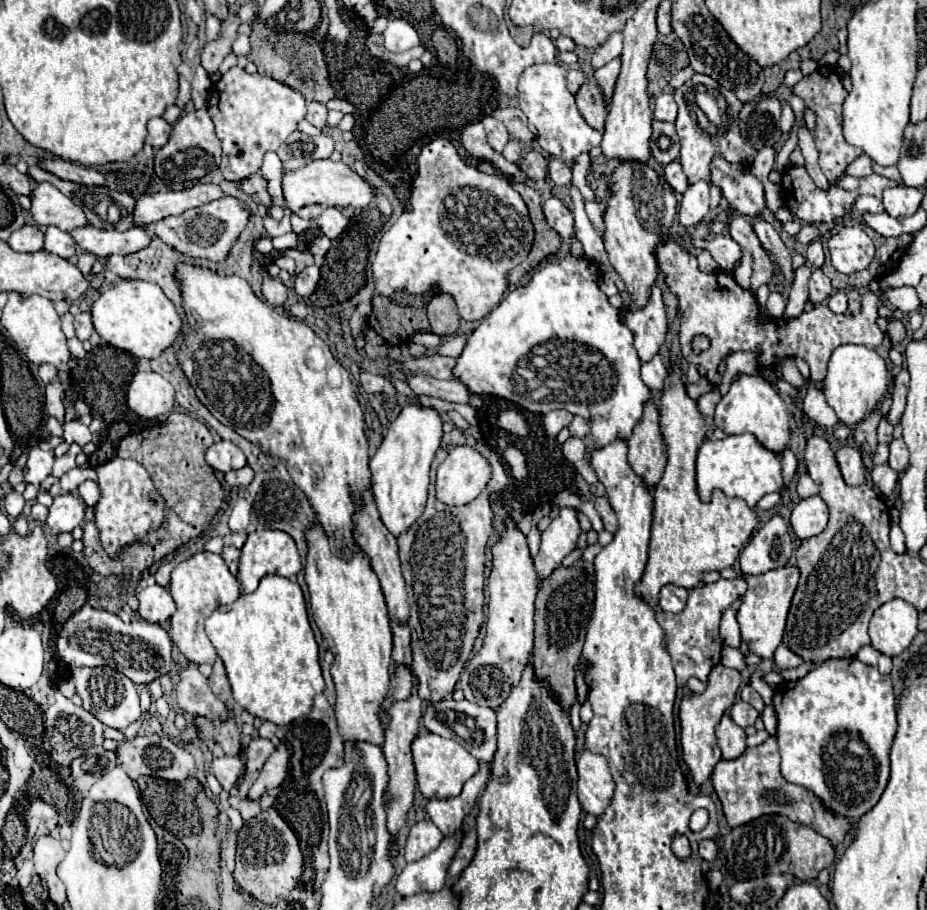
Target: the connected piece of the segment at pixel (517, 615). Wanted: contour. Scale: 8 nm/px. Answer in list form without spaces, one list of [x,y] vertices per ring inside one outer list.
[[[506,522],[506,532],[492,548],[492,556],[494,566],[488,580],[488,632],[480,652],[462,670],[458,686],[464,690],[464,698],[468,702],[496,710],[520,682],[522,670],[530,662],[534,648],[534,600],[538,574],[528,552],[526,536],[516,528],[514,522]]]

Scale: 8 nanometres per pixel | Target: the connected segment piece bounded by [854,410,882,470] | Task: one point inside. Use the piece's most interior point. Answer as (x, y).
(865, 434)

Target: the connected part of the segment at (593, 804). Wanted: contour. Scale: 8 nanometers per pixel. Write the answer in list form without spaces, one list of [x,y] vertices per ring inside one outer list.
[[[582,750],[576,760],[576,766],[580,806],[584,808],[584,812],[600,816],[614,792],[614,782],[606,758],[590,750]]]

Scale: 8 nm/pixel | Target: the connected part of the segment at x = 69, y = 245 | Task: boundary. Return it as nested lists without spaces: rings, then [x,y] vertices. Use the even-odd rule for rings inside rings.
[[[48,226],[46,228],[46,236],[44,236],[44,250],[50,254],[56,254],[60,258],[72,258],[76,254],[74,248],[74,240],[68,232],[58,230],[56,226]]]

